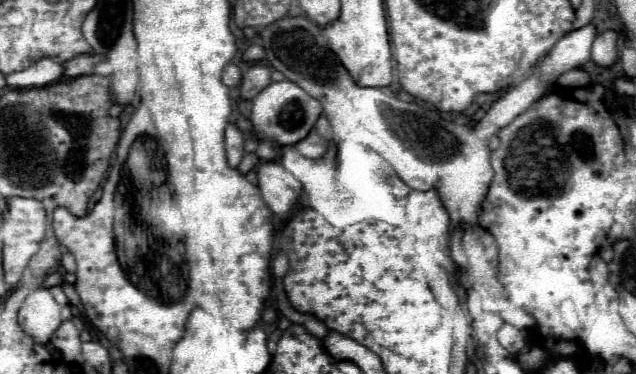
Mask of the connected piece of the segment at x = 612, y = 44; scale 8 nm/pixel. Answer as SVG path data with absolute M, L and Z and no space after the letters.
M604 31L596 35L596 41L592 45L592 61L602 67L610 67L618 59L618 33L616 31Z

